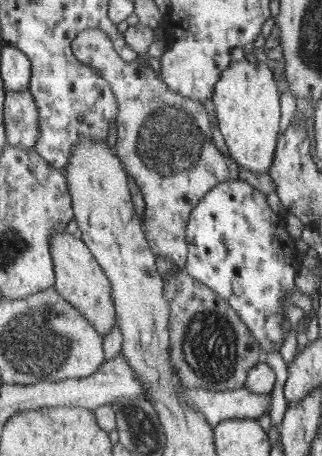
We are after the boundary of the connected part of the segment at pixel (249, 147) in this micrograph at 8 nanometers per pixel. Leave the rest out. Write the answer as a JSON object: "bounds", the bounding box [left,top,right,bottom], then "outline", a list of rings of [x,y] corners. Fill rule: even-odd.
{"bounds":[213,59,279,172],"outline":[[[245,59],[233,61],[217,81],[213,103],[218,128],[235,162],[250,172],[267,172],[279,130],[279,100],[271,72]]]}

